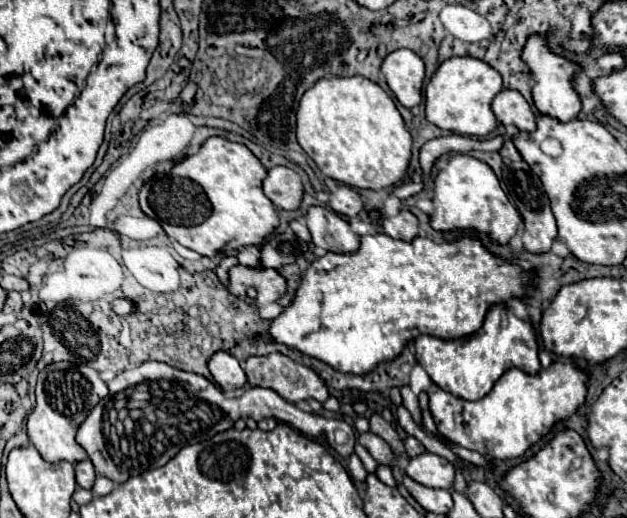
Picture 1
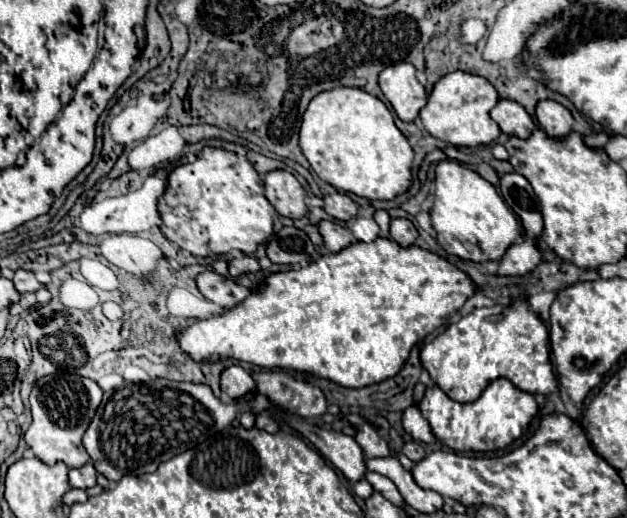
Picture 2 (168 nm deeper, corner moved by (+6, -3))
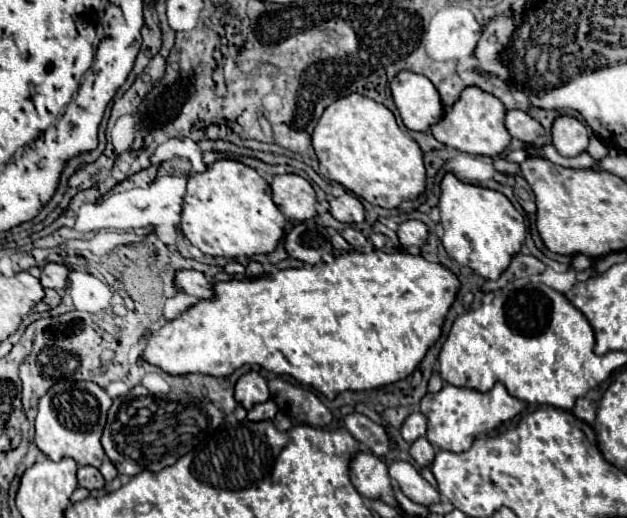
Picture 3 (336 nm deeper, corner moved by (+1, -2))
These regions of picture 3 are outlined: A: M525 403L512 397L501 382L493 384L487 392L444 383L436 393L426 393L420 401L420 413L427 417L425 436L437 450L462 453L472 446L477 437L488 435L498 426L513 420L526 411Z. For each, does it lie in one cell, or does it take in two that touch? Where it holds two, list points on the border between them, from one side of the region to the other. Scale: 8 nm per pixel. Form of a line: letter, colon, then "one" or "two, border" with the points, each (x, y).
A: one

